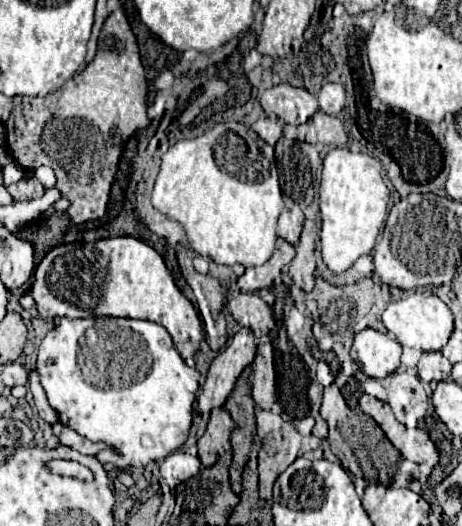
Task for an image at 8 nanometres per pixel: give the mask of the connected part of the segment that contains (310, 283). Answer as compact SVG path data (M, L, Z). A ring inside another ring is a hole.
M306 220L300 242L296 244L296 256L290 262L290 278L292 282L302 288L304 292L310 292L314 288L314 270L316 270L316 260L314 260L314 244L318 236L318 224L314 220Z

